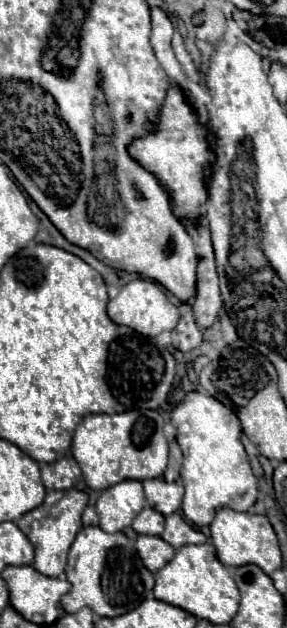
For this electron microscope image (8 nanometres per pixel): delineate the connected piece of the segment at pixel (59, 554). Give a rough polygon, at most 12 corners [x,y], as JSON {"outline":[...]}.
{"outline":[[49,491],[17,525],[33,569],[61,577],[87,495]]}

